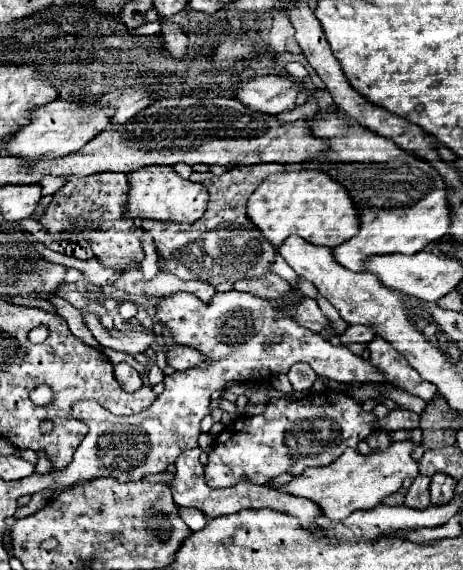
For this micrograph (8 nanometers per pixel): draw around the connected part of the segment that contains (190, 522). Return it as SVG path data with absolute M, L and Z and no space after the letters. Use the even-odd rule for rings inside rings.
M179 507L179 514L192 531L201 530L207 523L204 514L194 508Z

